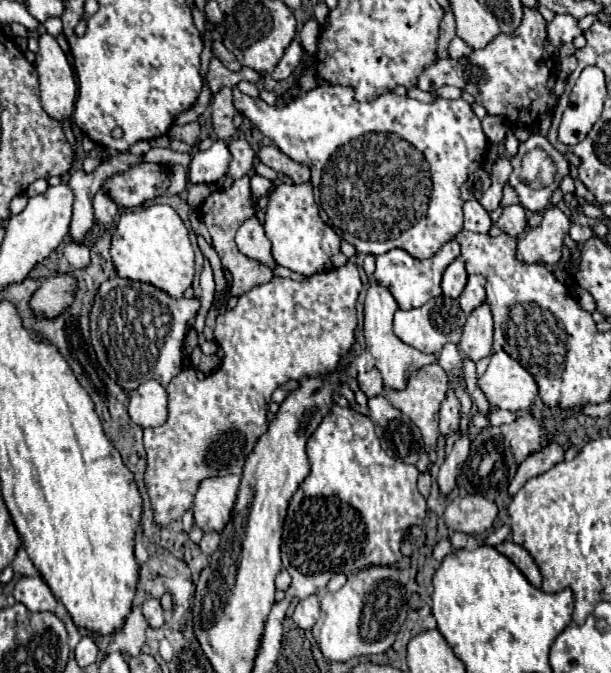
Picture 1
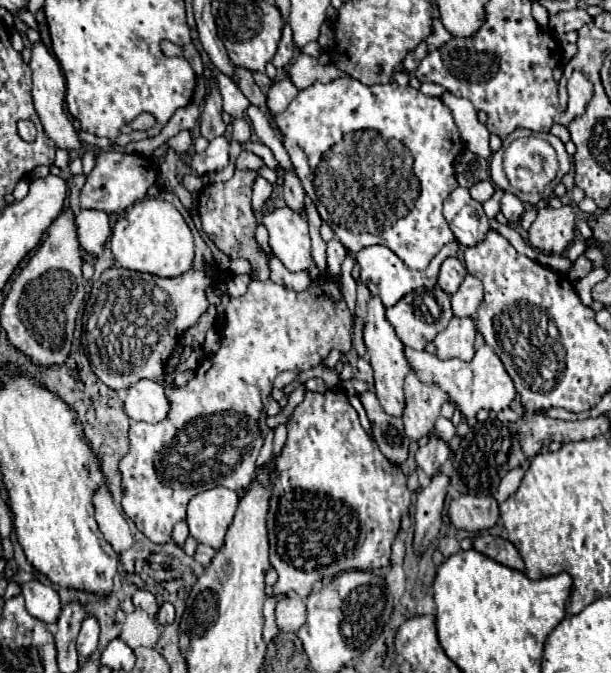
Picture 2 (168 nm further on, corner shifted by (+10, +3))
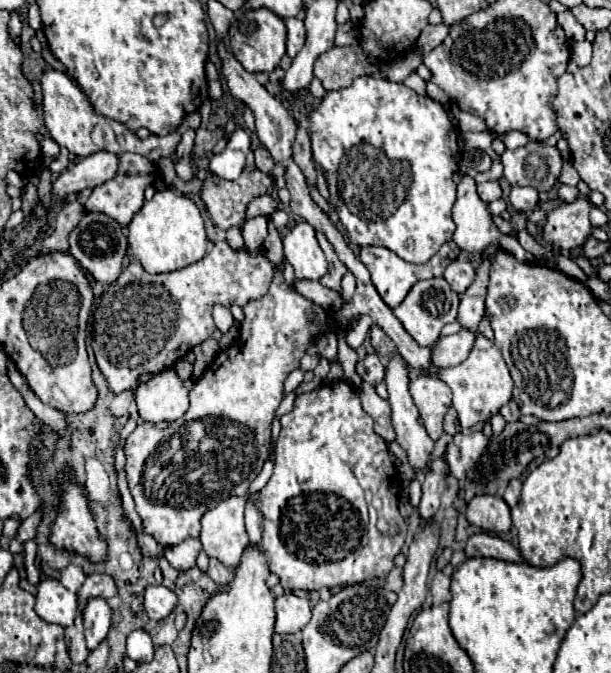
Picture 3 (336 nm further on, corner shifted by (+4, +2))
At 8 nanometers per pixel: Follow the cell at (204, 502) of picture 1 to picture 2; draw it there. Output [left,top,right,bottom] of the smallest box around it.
[186,487,238,549]

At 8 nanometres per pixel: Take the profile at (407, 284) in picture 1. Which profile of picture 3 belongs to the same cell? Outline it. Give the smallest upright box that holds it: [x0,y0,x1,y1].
[360,240,460,308]

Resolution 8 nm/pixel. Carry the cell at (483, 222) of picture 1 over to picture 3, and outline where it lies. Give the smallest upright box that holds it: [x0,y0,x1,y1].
[452,174,536,264]

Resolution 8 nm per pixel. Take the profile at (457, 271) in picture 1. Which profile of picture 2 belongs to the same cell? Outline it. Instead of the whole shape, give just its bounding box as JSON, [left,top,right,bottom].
[438,257,466,295]

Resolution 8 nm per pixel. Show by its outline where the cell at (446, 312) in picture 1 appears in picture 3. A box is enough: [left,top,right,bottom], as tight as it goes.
[394,276,458,346]

